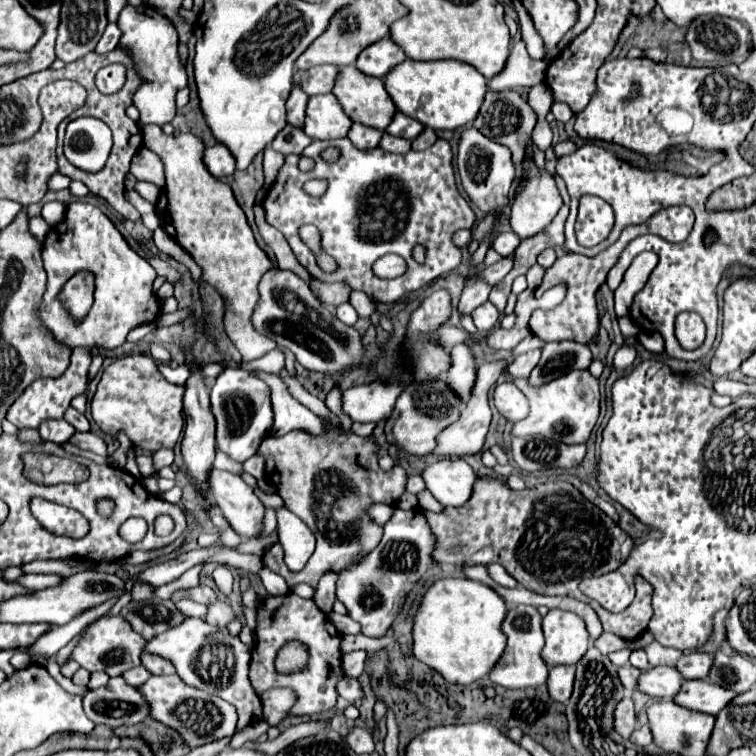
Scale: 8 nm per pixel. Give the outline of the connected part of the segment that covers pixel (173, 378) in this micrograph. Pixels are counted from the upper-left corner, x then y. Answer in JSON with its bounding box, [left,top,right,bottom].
[158,363,190,385]

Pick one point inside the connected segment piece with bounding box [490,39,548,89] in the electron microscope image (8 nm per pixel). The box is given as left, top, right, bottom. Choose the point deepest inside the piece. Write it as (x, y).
(521, 72)

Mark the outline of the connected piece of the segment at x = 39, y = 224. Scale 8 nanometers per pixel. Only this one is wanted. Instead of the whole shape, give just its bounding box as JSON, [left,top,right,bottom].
[30,215,50,241]

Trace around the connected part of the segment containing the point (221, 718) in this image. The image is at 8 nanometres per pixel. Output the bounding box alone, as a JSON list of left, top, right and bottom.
[138,673,236,747]

